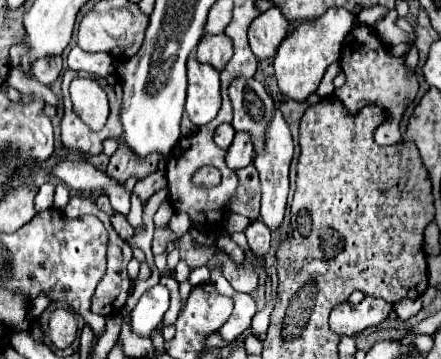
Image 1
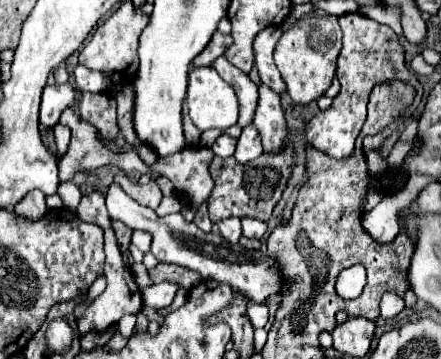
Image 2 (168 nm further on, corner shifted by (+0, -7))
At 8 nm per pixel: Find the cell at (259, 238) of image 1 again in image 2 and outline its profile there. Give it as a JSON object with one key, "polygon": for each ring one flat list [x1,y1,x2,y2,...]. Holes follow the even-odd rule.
{"polygon":[[242,217,242,233,246,237,254,237,254,239,262,239,262,235,266,233,266,223,252,219,252,217]]}

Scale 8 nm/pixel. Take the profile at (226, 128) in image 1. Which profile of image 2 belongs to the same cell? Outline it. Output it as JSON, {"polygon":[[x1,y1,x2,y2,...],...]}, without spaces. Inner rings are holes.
{"polygon":[[224,133,224,135,220,135,220,137,214,141,212,151,214,151,214,155,218,155,218,157,232,157,234,151,236,151,236,139,232,139,230,135]]}

